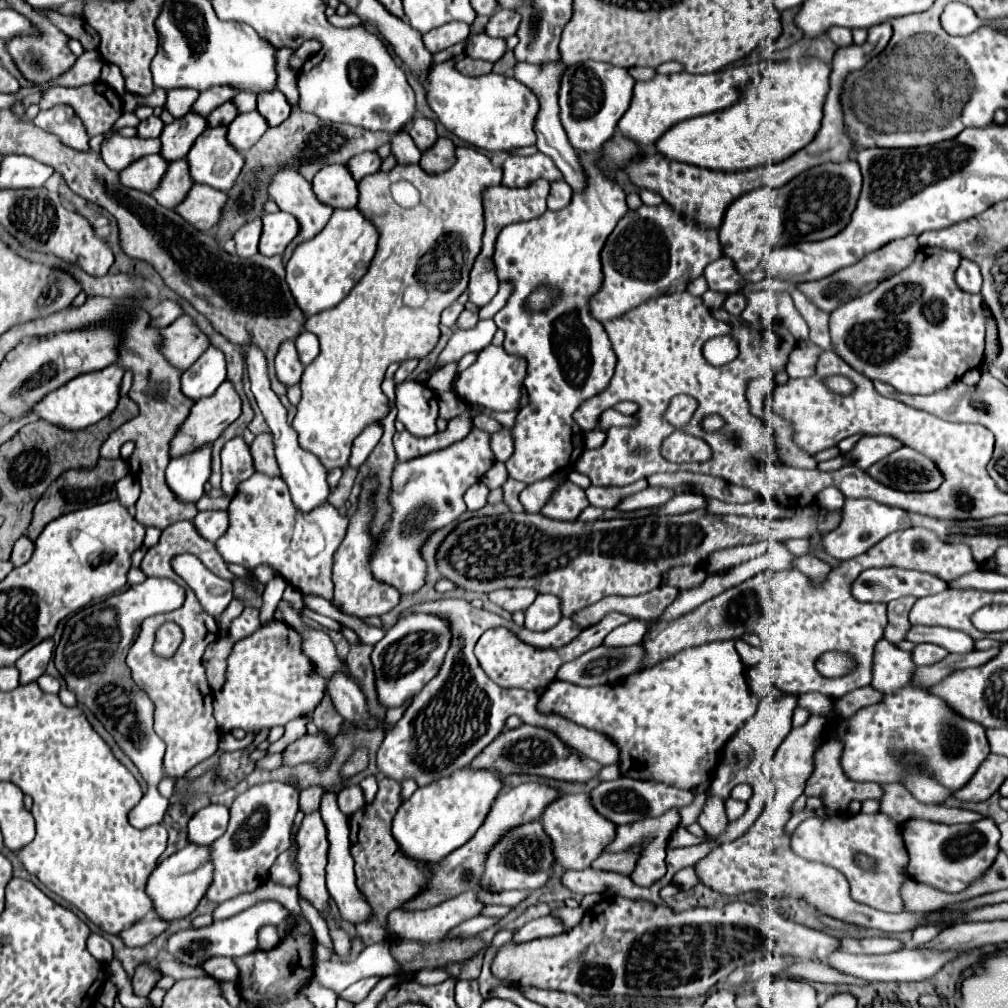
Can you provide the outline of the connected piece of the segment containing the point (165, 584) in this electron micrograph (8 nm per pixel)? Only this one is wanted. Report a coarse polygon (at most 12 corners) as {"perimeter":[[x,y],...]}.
{"perimeter":[[176,581],[72,615],[56,669],[148,783],[128,813],[162,823],[166,745],[126,655],[142,621],[180,609]]}

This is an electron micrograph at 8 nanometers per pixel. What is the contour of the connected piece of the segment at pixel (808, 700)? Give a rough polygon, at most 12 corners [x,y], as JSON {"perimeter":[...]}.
{"perimeter":[[818,691],[802,693],[798,705],[810,714],[824,715],[834,708],[833,701]]}

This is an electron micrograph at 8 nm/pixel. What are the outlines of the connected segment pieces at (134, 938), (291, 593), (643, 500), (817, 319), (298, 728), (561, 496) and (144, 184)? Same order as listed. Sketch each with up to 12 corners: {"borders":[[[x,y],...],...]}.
{"borders":[[[154,915],[138,921],[120,937],[128,947],[142,947],[168,929],[168,921]],[[290,587],[282,597],[298,615],[302,615],[304,601],[298,589]],[[646,487],[624,497],[616,509],[660,507],[676,495],[668,487]],[[804,293],[790,295],[810,327],[810,341],[832,347],[830,314],[816,309]],[[310,717],[286,723],[286,733],[270,745],[268,753],[280,753],[306,733]],[[564,483],[541,513],[573,521],[590,503],[584,491]],[[148,155],[120,171],[120,181],[132,189],[158,189],[170,163]]]}

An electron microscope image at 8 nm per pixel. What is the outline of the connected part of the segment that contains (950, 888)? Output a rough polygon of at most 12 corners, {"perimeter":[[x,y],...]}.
{"perimeter":[[992,819],[902,823],[906,875],[946,893],[984,877],[1000,853]]}

